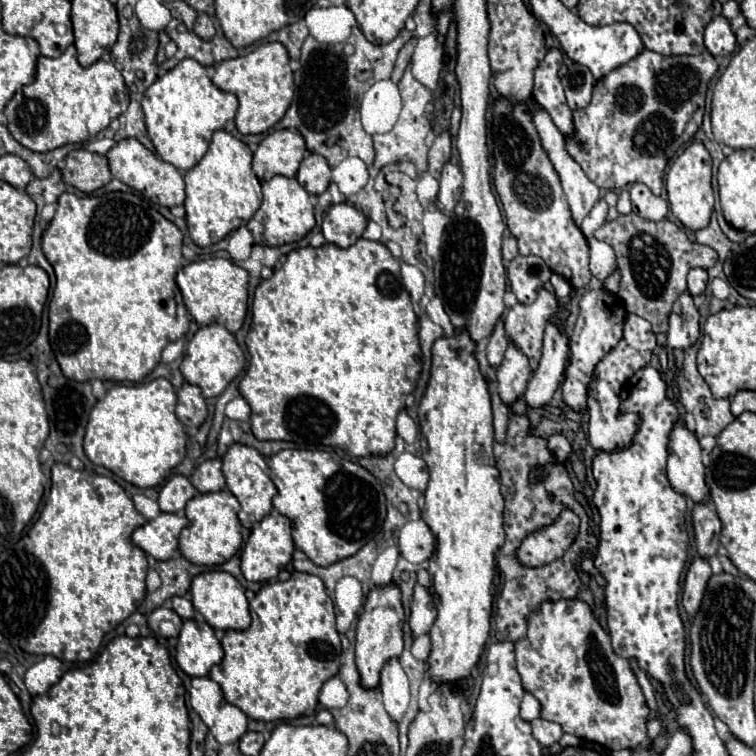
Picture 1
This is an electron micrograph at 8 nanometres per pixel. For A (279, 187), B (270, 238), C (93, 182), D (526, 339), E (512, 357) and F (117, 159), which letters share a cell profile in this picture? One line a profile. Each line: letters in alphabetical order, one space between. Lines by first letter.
A B
C
D
E
F

